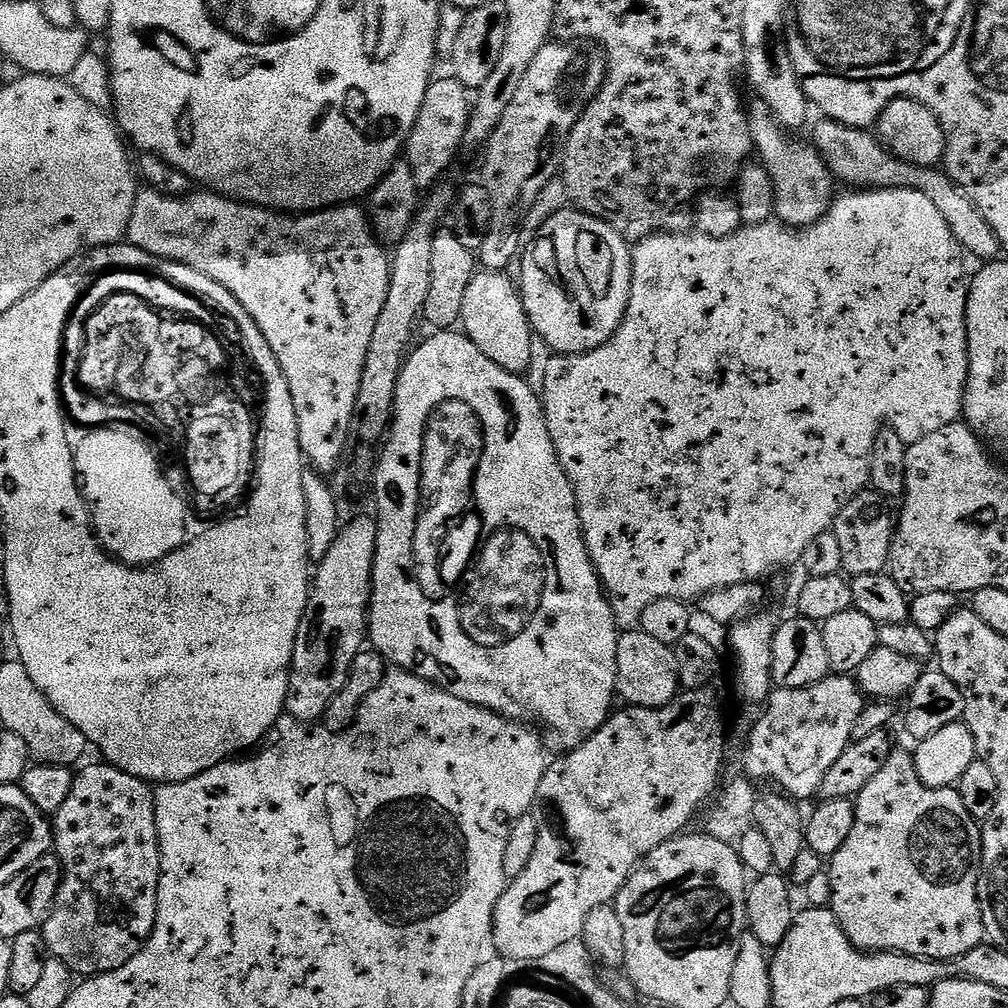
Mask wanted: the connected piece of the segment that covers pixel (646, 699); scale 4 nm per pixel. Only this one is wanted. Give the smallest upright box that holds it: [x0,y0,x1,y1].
[616,630,681,708]

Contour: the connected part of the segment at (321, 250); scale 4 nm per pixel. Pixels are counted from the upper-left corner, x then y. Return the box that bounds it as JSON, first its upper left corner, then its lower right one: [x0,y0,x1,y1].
[126,190,392,474]

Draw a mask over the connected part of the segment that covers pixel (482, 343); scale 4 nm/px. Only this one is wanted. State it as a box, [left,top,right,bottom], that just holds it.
[460,271,534,374]

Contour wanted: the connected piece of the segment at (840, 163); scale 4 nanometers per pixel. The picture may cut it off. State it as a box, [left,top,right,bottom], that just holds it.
[810,118,1001,262]

